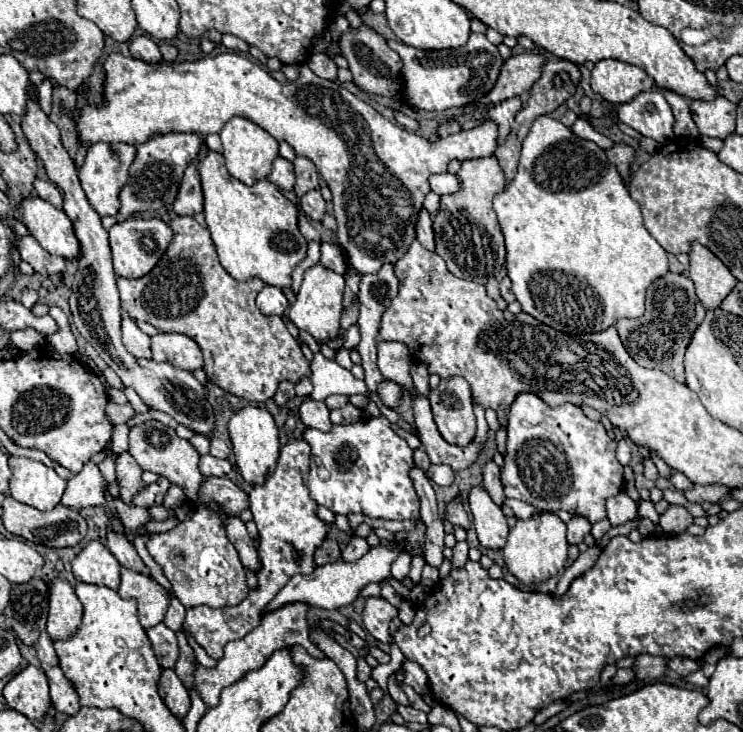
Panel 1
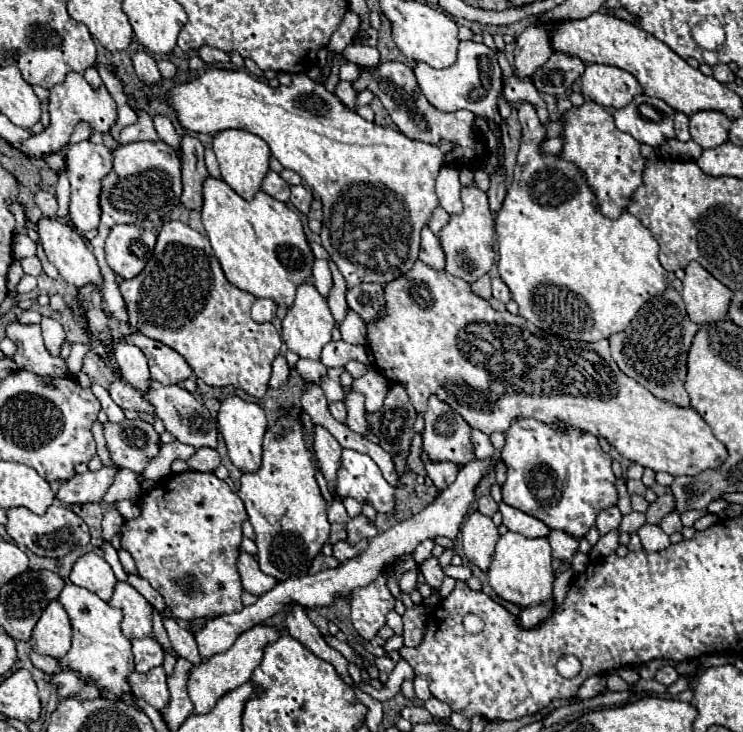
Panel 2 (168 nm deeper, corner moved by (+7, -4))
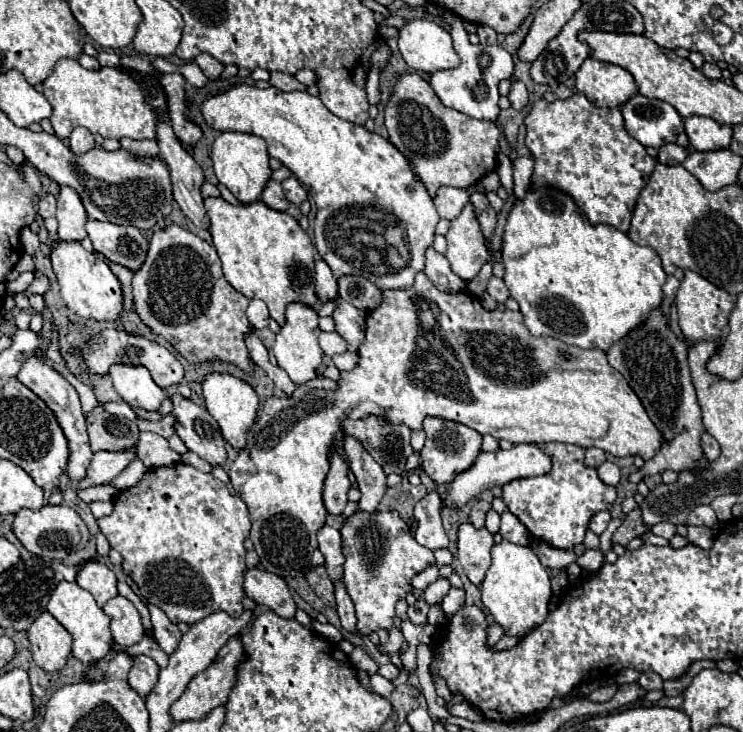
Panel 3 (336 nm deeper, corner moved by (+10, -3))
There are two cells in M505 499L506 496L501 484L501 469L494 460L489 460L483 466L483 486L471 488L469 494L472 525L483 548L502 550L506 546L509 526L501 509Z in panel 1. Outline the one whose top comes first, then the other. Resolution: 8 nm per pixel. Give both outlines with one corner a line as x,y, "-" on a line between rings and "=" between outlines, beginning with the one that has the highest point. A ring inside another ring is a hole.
494,460
487,461
483,466
483,489
496,505
504,504
506,496
501,484
501,469
=
483,486
473,487
469,494
472,525
483,548
502,550
509,535
507,518

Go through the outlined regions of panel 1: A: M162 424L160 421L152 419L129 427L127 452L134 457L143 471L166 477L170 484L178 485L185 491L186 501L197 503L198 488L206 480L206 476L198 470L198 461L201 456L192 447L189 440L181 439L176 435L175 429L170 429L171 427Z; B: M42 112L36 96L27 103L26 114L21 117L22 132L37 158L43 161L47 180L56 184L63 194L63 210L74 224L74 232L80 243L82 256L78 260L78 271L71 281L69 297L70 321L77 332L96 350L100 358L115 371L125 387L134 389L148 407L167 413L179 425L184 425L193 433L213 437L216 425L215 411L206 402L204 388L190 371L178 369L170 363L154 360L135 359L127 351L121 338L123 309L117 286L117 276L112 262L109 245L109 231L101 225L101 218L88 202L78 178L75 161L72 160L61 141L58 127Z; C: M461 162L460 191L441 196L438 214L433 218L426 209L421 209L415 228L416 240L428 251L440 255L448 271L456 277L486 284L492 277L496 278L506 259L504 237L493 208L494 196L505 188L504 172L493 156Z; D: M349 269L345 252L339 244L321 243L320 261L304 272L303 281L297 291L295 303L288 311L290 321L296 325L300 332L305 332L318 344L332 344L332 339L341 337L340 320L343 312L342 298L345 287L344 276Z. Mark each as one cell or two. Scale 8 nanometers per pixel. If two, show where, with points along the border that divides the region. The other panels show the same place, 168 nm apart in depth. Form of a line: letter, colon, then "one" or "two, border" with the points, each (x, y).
A: one
B: one
C: two, border (433, 218), (432, 229), (435, 251)
D: two, border (319, 261), (329, 270), (334, 270), (342, 275)

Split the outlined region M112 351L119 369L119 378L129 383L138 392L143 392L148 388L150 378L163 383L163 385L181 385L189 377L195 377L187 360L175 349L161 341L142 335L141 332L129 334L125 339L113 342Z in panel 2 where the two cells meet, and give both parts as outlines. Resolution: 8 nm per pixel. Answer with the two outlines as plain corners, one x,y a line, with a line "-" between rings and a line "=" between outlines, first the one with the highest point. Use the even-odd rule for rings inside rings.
141,332
129,334
125,340
143,351
148,359
150,378
155,381
163,385
181,385
189,377
195,377
187,360
169,345
142,335
=
125,339
113,342
112,351
119,369
119,378
138,392
145,391
150,380
150,370
143,351

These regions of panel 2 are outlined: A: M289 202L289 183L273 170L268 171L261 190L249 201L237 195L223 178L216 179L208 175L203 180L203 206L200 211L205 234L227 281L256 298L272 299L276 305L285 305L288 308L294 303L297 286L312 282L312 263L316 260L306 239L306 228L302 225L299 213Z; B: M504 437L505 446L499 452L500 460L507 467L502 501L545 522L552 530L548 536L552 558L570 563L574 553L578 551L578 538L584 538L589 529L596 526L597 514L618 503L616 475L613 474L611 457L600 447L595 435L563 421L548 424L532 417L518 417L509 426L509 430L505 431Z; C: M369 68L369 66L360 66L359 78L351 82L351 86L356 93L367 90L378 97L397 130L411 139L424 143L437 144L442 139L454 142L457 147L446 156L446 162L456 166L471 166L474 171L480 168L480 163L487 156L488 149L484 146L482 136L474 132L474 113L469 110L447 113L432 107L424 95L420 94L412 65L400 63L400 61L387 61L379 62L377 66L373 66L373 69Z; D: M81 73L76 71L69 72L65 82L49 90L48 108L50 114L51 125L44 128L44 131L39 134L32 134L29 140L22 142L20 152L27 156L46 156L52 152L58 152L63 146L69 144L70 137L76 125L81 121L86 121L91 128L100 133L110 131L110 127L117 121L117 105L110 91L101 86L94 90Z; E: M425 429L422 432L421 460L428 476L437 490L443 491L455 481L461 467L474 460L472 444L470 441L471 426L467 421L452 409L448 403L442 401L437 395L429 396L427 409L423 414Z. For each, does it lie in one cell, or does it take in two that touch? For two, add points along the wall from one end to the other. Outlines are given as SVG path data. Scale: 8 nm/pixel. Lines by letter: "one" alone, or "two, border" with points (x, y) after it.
A: two, border (261, 190), (264, 190), (278, 200), (288, 203)
B: two, border (552, 530), (558, 528), (577, 538)
C: one
D: one
E: two, border (423, 451), (435, 460), (449, 460), (463, 465)

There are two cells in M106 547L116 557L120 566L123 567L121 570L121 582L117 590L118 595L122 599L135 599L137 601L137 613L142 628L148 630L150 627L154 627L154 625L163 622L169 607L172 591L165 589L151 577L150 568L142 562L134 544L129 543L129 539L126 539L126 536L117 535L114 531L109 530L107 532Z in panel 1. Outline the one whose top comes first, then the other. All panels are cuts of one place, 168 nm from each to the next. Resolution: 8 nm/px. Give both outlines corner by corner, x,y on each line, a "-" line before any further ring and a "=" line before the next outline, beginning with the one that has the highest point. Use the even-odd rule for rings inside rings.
114,531
107,532
107,543
109,551
116,557
120,566
125,569
131,569
139,574
151,576
150,568
142,562
134,544
129,543
124,535
117,535
=
122,568
117,590
122,599
135,599
140,625
144,630
163,622
172,591
159,585
151,576

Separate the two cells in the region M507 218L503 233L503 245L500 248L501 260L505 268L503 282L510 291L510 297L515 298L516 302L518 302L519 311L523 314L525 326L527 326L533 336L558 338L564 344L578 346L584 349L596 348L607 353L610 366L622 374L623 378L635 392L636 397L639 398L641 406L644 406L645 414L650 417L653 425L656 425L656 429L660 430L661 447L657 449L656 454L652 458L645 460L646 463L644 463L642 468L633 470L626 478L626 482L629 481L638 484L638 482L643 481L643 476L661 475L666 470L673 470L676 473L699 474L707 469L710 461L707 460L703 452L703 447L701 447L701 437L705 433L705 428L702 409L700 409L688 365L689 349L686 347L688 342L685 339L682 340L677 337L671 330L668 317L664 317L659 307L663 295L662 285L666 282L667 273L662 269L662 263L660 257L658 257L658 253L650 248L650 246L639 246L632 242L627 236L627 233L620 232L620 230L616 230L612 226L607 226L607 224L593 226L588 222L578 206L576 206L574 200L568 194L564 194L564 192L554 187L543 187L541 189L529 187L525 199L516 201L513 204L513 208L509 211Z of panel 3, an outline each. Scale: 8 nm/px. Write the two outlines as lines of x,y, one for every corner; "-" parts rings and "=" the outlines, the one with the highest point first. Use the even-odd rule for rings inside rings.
529,187
525,199
513,204
507,218
503,233
503,245
500,248
501,260
505,268
503,282
510,291
510,297
515,298
518,302
519,311
523,314
524,324
533,336
558,338
564,344
584,349
596,348
607,353
612,344
619,342
632,330
638,328
648,319
648,315
652,313
652,310
660,306
663,295
662,285
666,282
667,273
662,269
658,253
650,246
639,246
632,242
627,233
620,232
612,226
607,226
607,224
593,226
568,194
564,194
564,192
554,187
543,187
541,189
=
660,307
655,308
643,324
607,351
610,366
622,374
644,406
645,414
661,433
661,447
652,458
645,460
642,468
633,470
626,482
638,484
643,476
661,475
666,470
699,474
710,464
701,447
705,428
688,365
688,342
677,337
670,327
668,317
664,317

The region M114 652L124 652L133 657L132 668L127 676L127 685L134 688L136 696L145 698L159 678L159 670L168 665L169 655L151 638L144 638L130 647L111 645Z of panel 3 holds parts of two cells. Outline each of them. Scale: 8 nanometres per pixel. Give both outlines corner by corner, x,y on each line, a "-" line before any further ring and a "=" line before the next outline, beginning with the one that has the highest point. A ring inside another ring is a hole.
145,635
140,642
130,647
120,647
113,643
111,650
114,650
114,652
124,652
130,657
139,655
149,656
149,658
153,658
153,660
156,661
160,669
164,669
169,661
169,655
165,653
153,639
147,638
=
133,656
132,668
127,676
127,685
130,690
134,688
136,696
145,698
159,678
160,667
149,656

